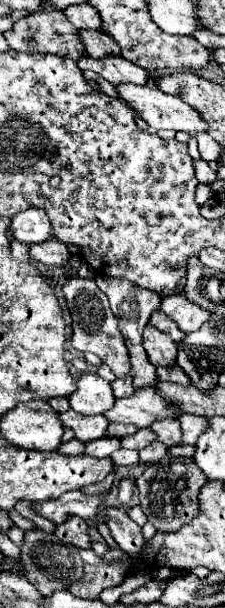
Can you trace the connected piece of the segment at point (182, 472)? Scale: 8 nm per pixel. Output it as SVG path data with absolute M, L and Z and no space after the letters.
M165 456L163 460L149 464L137 478L139 500L147 520L153 522L153 526L161 532L173 532L179 530L183 524L189 524L199 512L197 496L205 482L205 474L201 472L201 468L197 468L193 458Z

